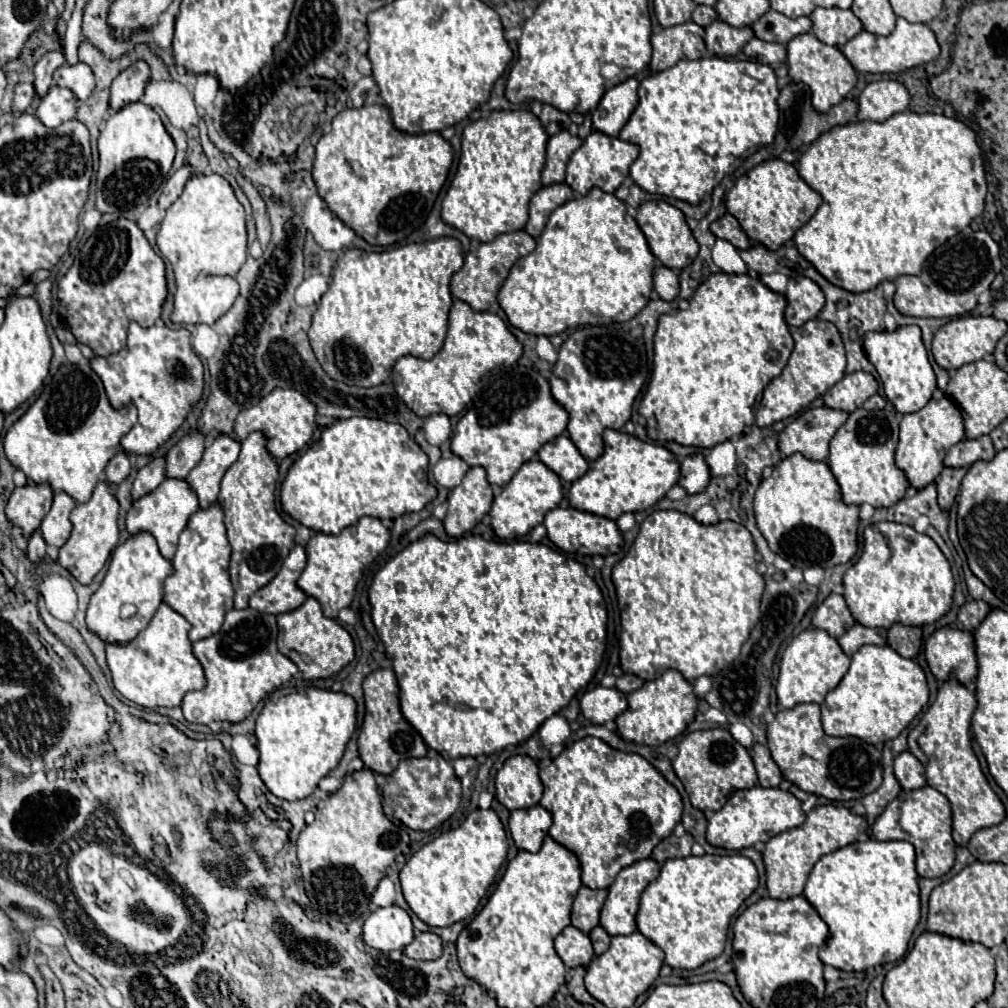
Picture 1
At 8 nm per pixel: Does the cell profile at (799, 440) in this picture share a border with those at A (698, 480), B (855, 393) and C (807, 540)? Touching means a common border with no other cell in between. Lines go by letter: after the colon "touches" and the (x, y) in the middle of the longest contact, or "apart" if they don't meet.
A: apart
B: touches (834, 408)
C: touches (806, 457)

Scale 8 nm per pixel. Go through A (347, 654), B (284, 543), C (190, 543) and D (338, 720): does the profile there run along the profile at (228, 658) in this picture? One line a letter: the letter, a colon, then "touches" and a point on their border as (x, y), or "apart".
A: touches (281, 652)
B: touches (240, 609)
C: touches (214, 632)
D: touches (274, 690)

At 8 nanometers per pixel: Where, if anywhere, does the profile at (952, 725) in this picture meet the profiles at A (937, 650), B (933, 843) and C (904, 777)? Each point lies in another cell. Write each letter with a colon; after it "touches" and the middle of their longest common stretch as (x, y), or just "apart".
A: touches (953, 680)
B: touches (950, 809)
C: touches (920, 763)

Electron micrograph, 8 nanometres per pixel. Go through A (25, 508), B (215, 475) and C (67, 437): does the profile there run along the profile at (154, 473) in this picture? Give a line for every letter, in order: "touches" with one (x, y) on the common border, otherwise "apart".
A: apart
B: apart
C: apart

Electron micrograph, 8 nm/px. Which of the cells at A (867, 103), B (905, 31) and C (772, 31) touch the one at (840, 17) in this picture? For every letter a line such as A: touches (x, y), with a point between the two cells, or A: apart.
A: apart
B: touches (851, 38)
C: touches (811, 24)

